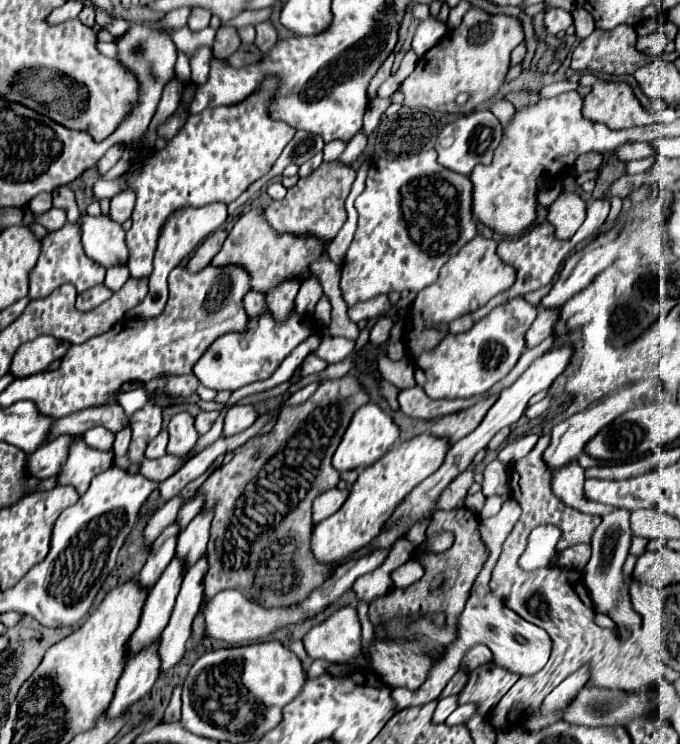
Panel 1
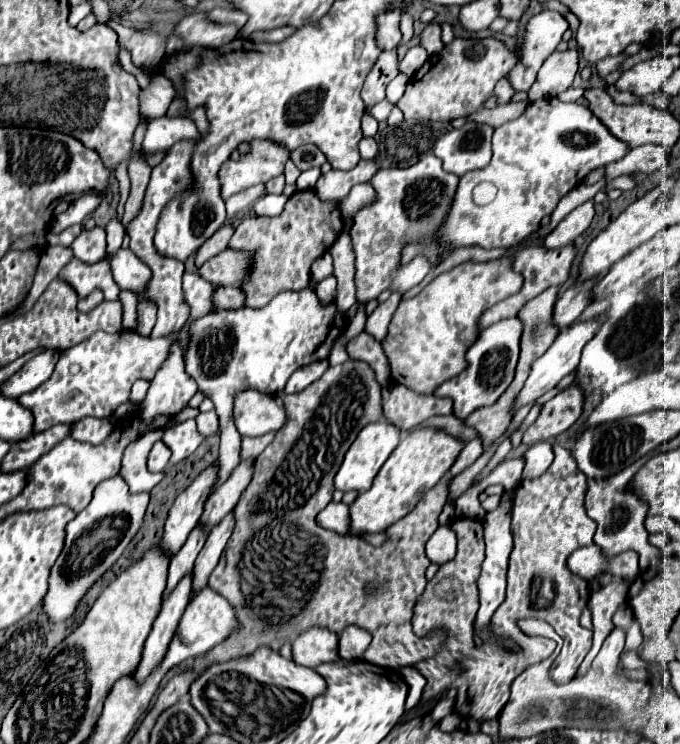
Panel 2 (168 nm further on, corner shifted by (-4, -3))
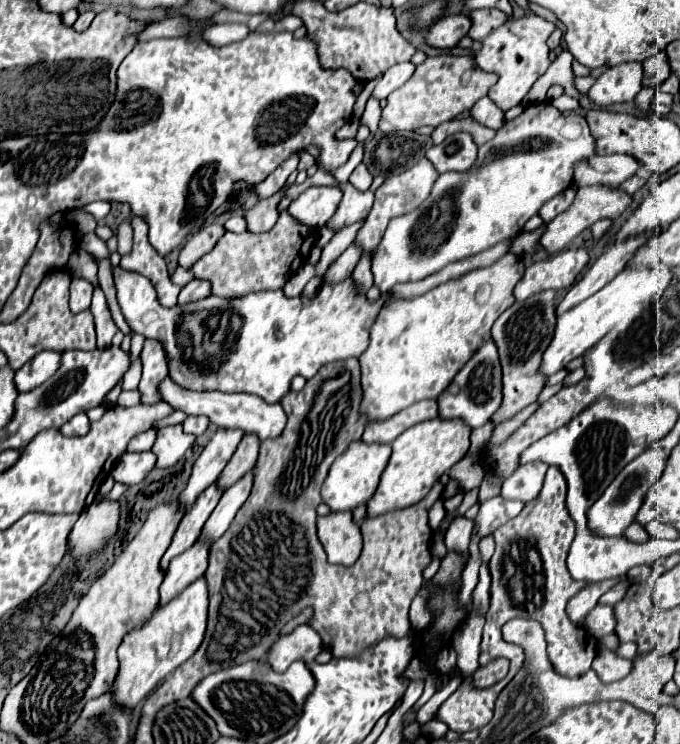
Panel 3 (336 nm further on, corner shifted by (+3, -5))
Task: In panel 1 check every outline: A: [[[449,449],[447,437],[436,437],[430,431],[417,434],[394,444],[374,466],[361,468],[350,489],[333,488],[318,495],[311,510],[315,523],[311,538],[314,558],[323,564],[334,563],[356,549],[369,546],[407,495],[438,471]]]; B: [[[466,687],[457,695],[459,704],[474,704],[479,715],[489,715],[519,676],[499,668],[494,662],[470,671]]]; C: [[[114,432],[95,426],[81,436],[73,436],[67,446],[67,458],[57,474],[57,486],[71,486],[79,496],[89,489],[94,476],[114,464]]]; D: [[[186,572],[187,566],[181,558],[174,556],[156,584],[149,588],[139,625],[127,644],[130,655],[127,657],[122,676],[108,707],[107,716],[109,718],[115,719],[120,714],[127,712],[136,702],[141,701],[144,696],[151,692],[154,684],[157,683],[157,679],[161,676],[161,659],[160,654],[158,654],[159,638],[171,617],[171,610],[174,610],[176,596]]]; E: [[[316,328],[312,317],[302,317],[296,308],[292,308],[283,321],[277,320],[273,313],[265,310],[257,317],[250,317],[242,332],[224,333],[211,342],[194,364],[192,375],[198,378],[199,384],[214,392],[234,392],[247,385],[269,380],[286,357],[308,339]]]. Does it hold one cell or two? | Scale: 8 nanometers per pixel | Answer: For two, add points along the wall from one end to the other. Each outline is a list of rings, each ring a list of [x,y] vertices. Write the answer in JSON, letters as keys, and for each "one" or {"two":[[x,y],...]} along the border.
{"A":{"two":[[349,489],[345,501],[337,511],[315,524]]},"B":"one","C":{"two":[[81,436],[88,445],[94,448],[111,450]]},"D":{"two":[[158,640],[154,640],[130,655]]},"E":"one"}

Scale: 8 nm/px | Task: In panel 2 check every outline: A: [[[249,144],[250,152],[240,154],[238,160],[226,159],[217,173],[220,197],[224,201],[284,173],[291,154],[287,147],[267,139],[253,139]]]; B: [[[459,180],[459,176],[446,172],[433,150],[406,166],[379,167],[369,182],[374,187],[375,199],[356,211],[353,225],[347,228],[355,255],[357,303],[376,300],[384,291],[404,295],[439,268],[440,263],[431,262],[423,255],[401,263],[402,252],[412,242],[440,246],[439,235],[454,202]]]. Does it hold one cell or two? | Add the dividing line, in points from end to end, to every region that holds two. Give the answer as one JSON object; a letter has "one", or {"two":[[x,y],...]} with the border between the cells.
{"A":"one","B":"one"}

